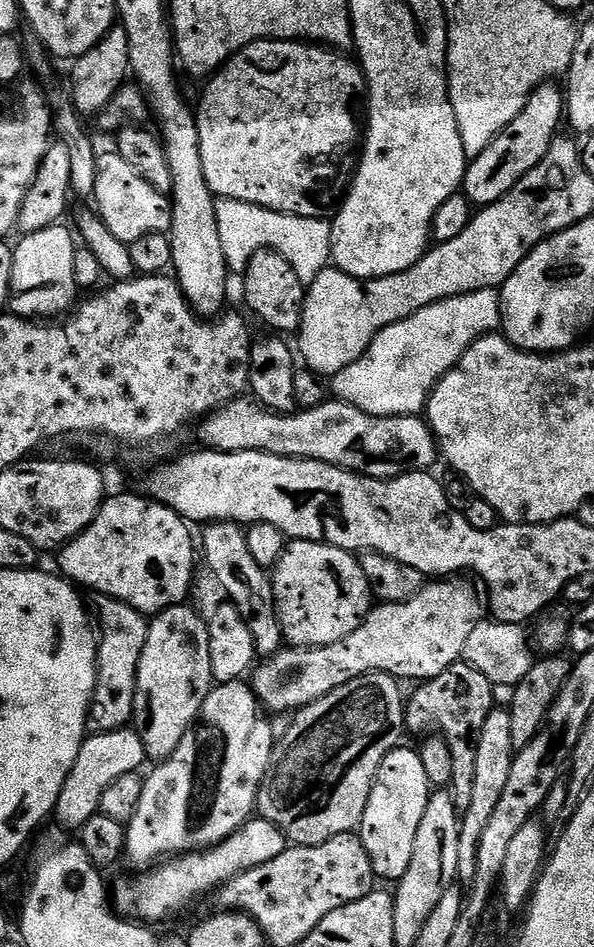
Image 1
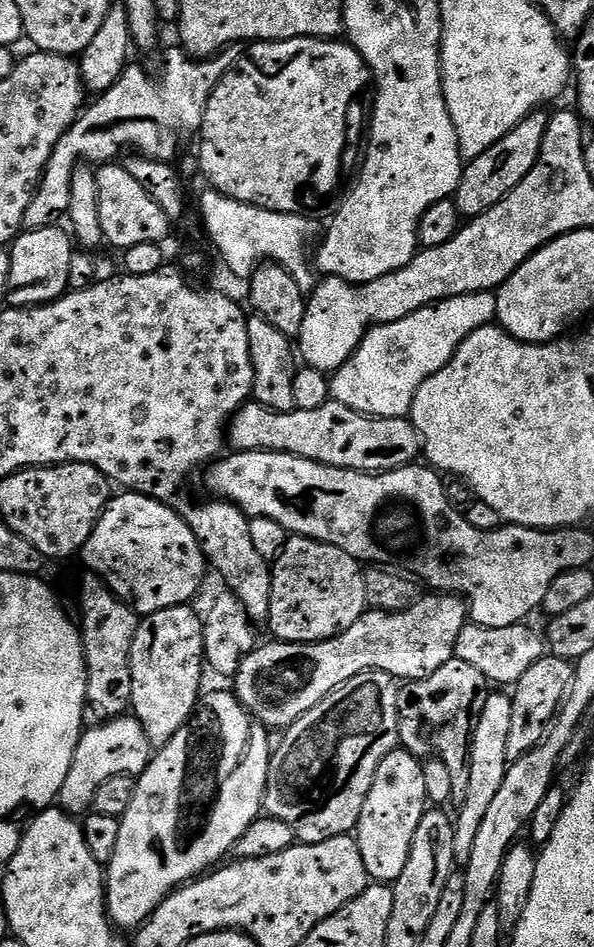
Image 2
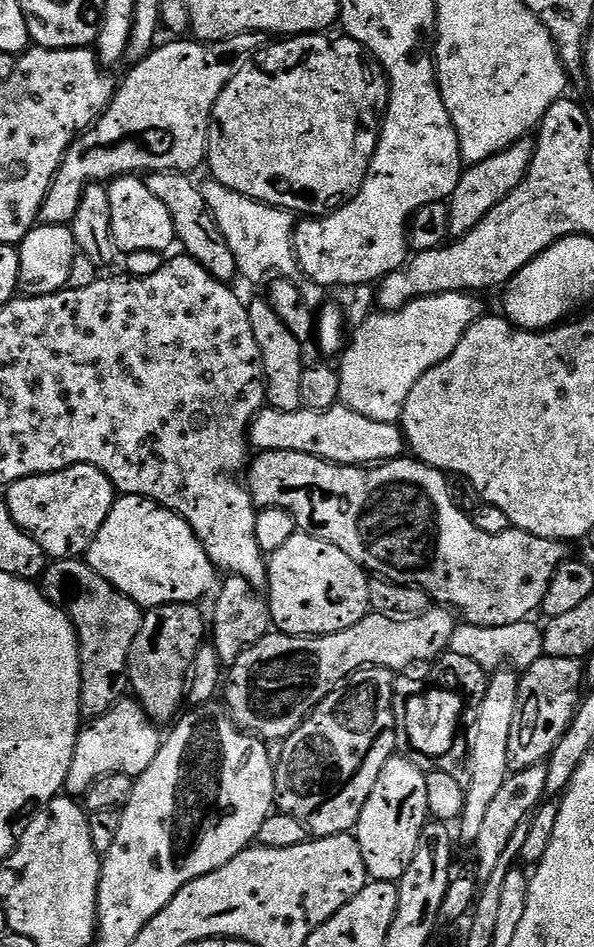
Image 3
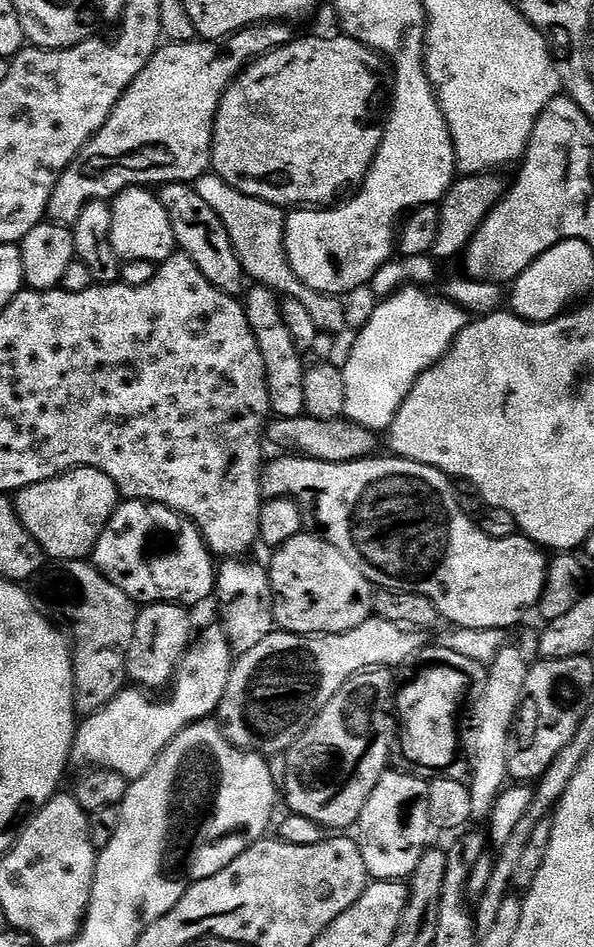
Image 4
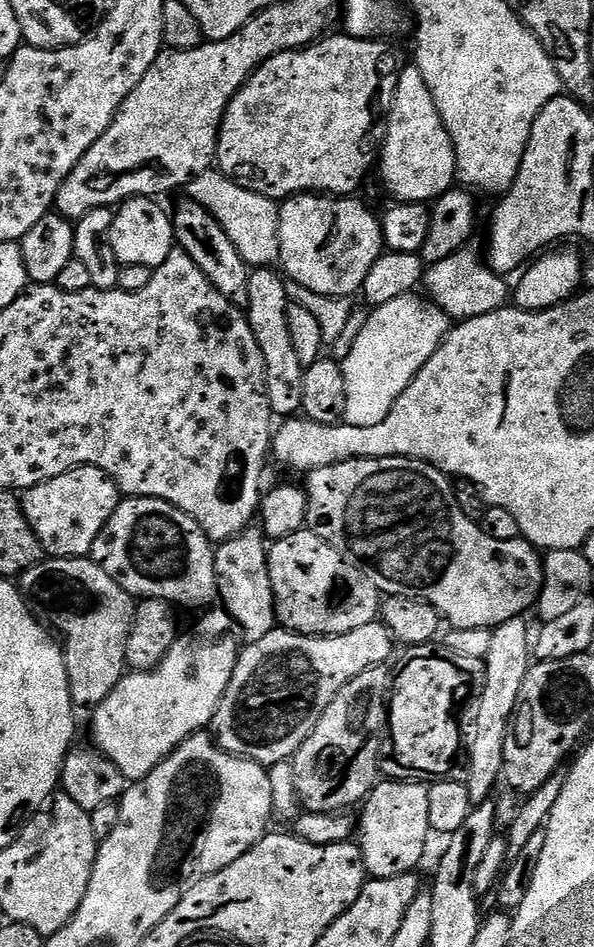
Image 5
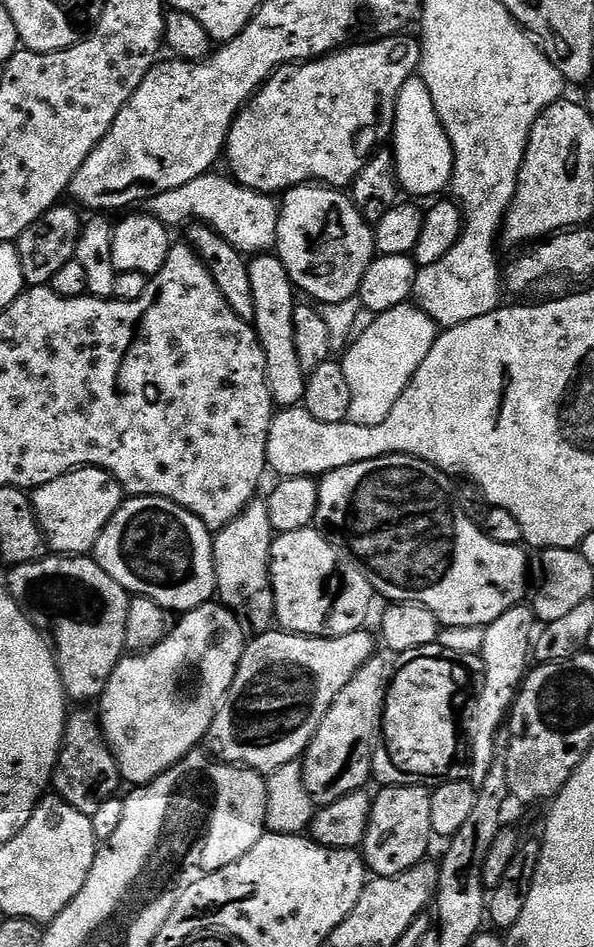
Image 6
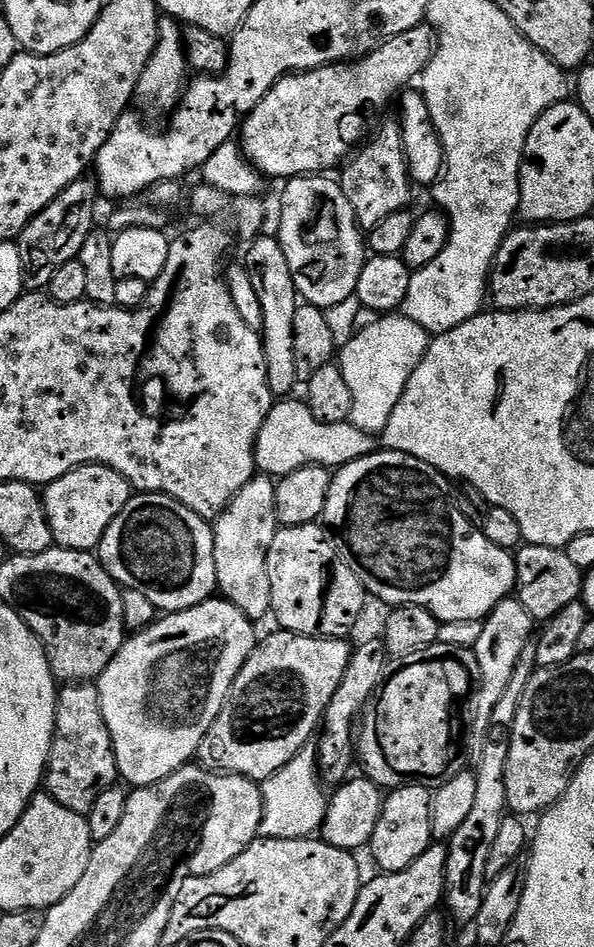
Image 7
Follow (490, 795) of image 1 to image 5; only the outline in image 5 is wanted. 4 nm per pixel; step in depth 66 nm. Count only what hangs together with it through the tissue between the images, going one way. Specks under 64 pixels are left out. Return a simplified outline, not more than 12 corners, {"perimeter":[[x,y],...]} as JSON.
{"perimeter":[[524,616],[491,629],[486,686],[458,716],[473,805],[489,803],[534,663]]}

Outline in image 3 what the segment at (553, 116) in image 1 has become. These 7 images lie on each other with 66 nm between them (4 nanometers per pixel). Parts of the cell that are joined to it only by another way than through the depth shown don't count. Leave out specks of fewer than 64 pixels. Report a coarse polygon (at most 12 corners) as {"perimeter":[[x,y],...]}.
{"perimeter":[[525,138],[465,167],[446,201],[451,235],[470,234],[526,178]]}

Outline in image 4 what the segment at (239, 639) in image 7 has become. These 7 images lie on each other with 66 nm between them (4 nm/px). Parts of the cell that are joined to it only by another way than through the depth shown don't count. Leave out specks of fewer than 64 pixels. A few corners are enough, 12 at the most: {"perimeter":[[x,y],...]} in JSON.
{"perimeter":[[199,633],[172,704],[125,687],[77,723],[71,763],[146,774],[219,709],[234,653]]}

